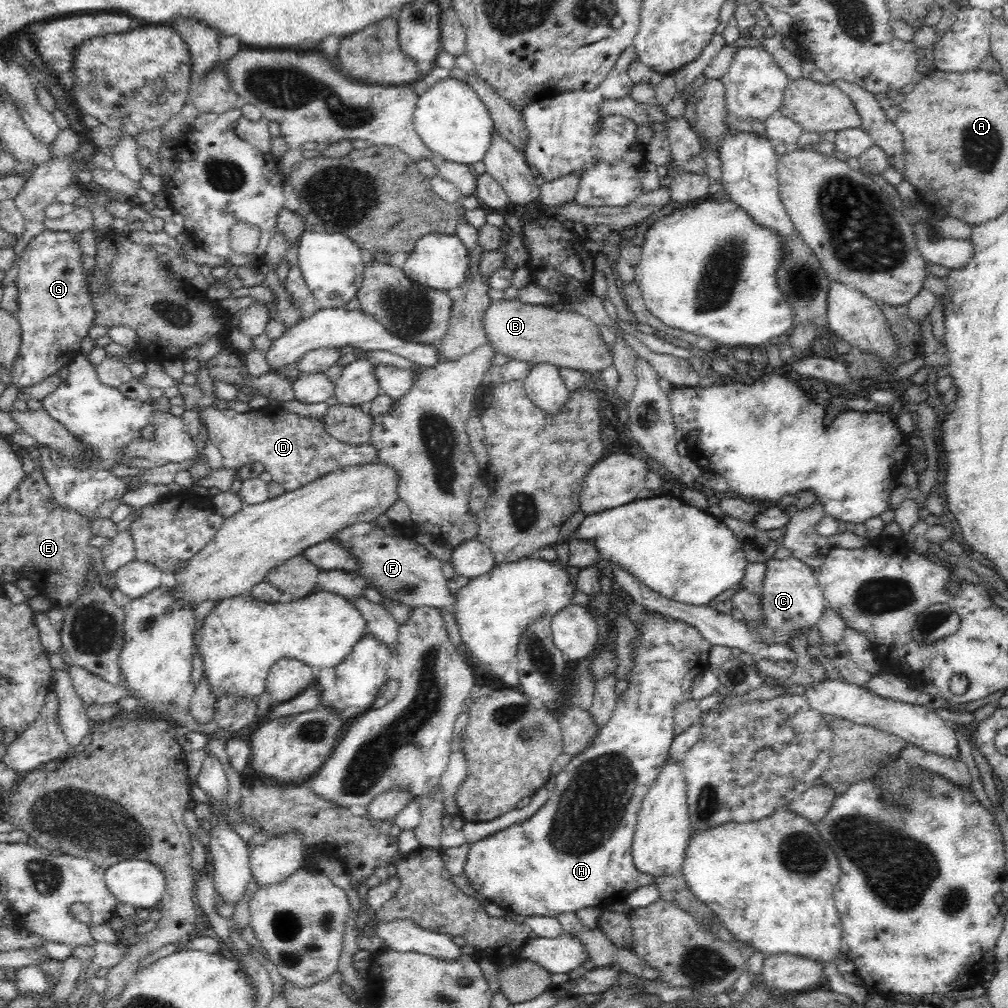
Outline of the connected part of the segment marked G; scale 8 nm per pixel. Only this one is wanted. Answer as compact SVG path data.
M44 230L27 244L22 244L17 263L18 276L15 284L19 292L18 310L16 316L21 324L21 348L18 358L10 368L13 382L20 389L43 381L52 374L56 374L64 366L68 366L81 351L81 342L88 334L93 324L94 307L92 290L89 290L89 272L81 267L82 251L76 243L75 235L78 231L54 232Z

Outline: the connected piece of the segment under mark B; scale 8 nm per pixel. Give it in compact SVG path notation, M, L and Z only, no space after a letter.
M519 299L491 301L482 321L488 342L498 353L522 362L553 364L559 368L581 370L587 374L613 365L613 355L598 333L598 325L575 310L556 311L545 305L527 304Z

